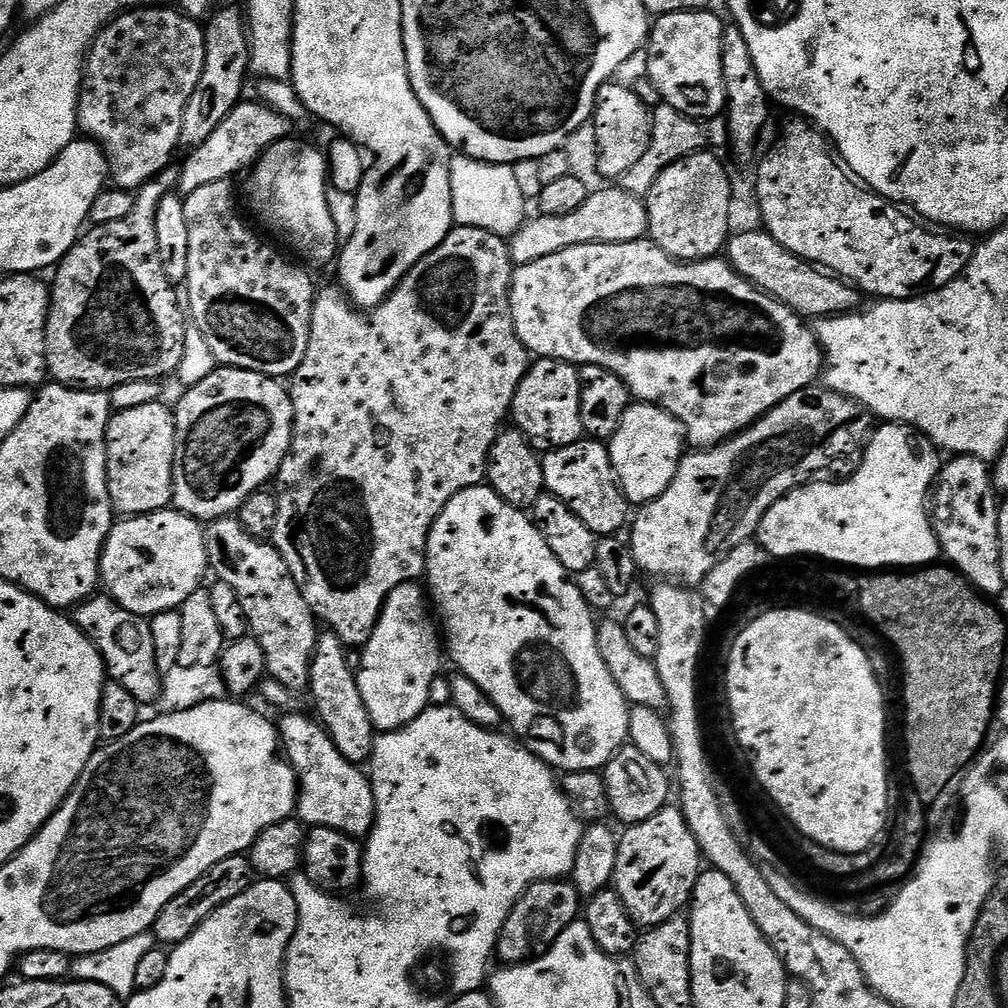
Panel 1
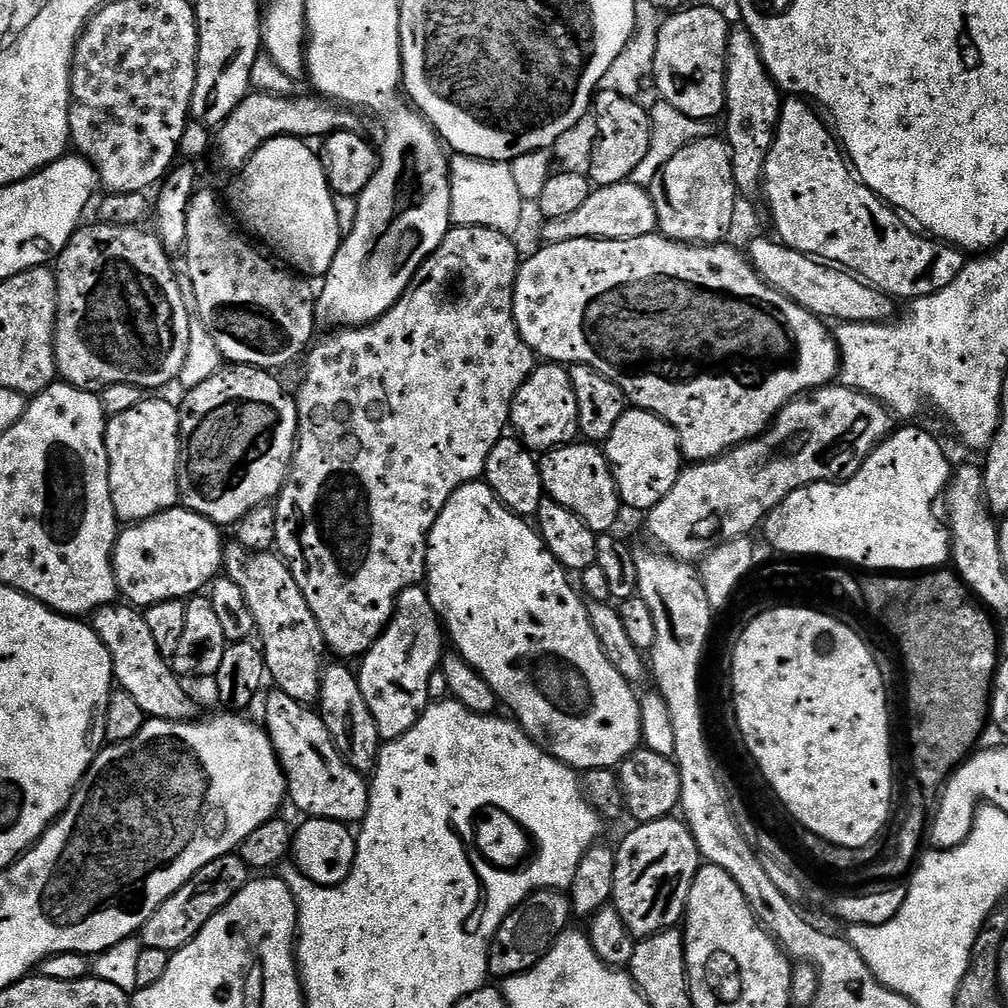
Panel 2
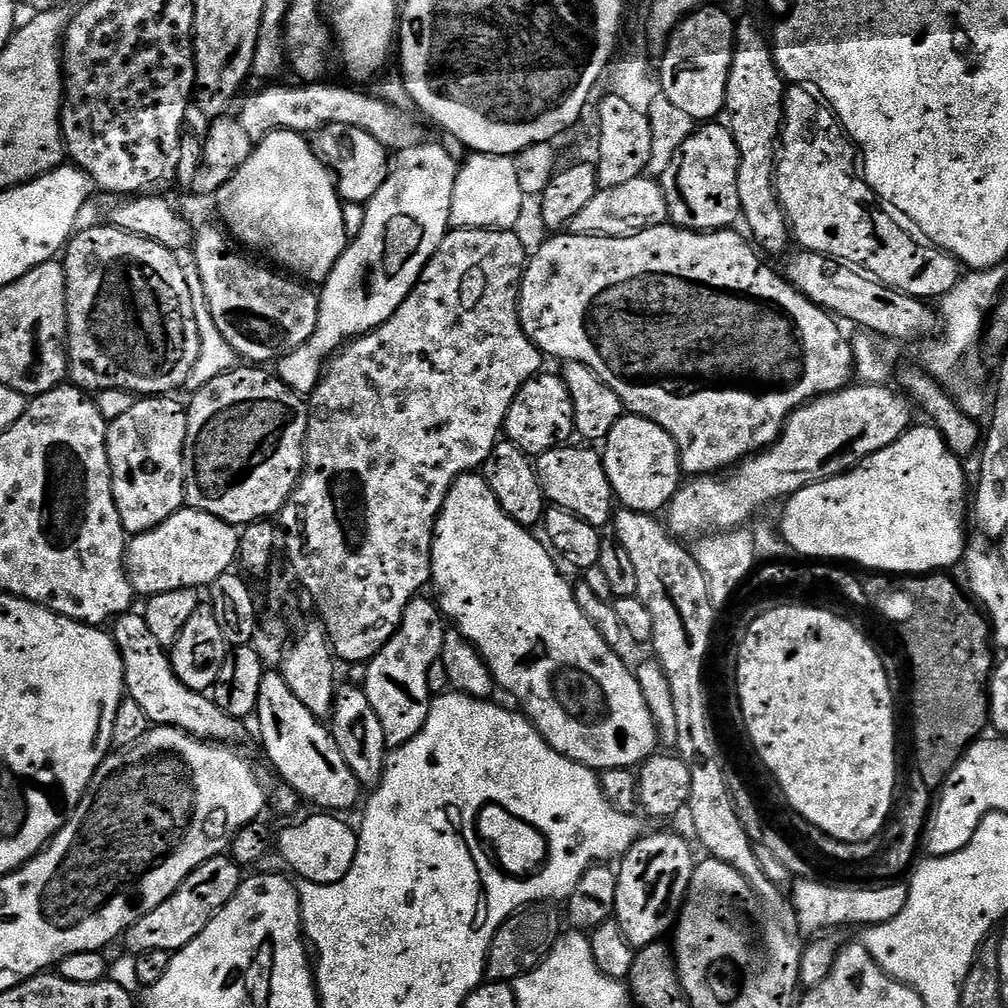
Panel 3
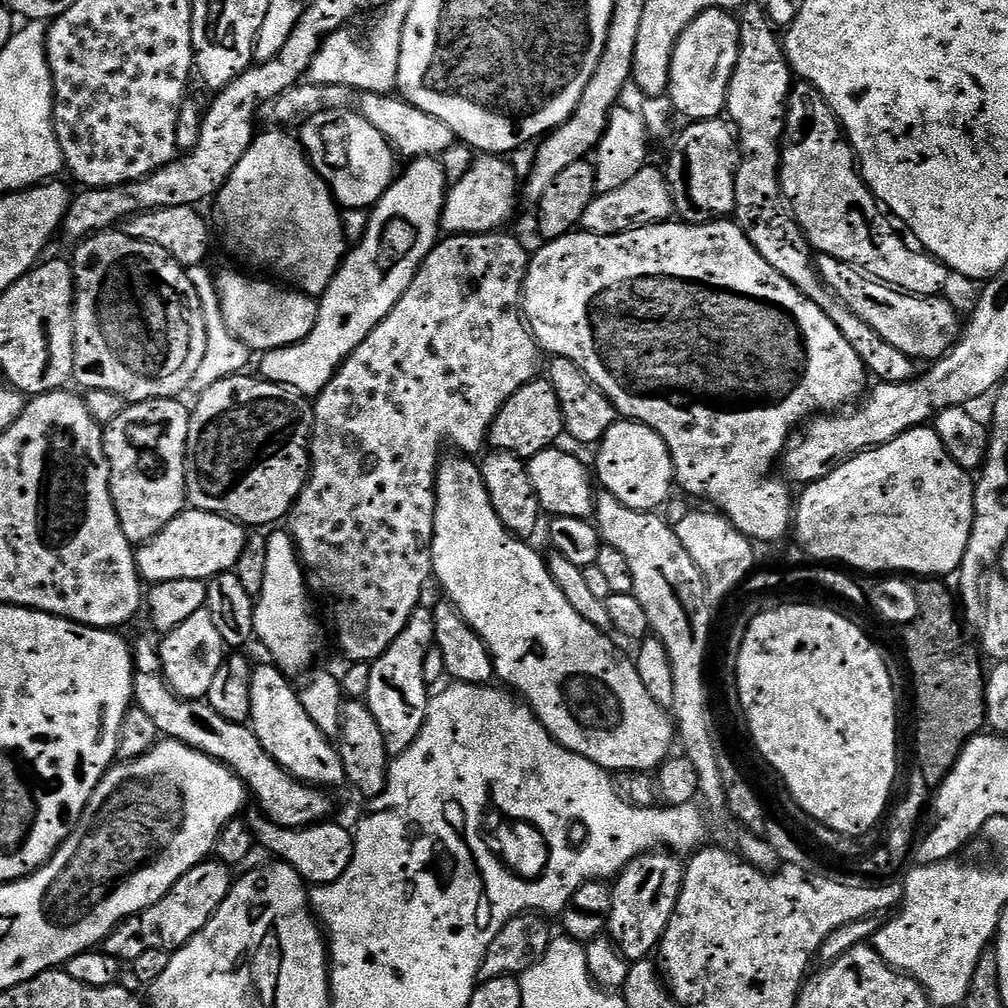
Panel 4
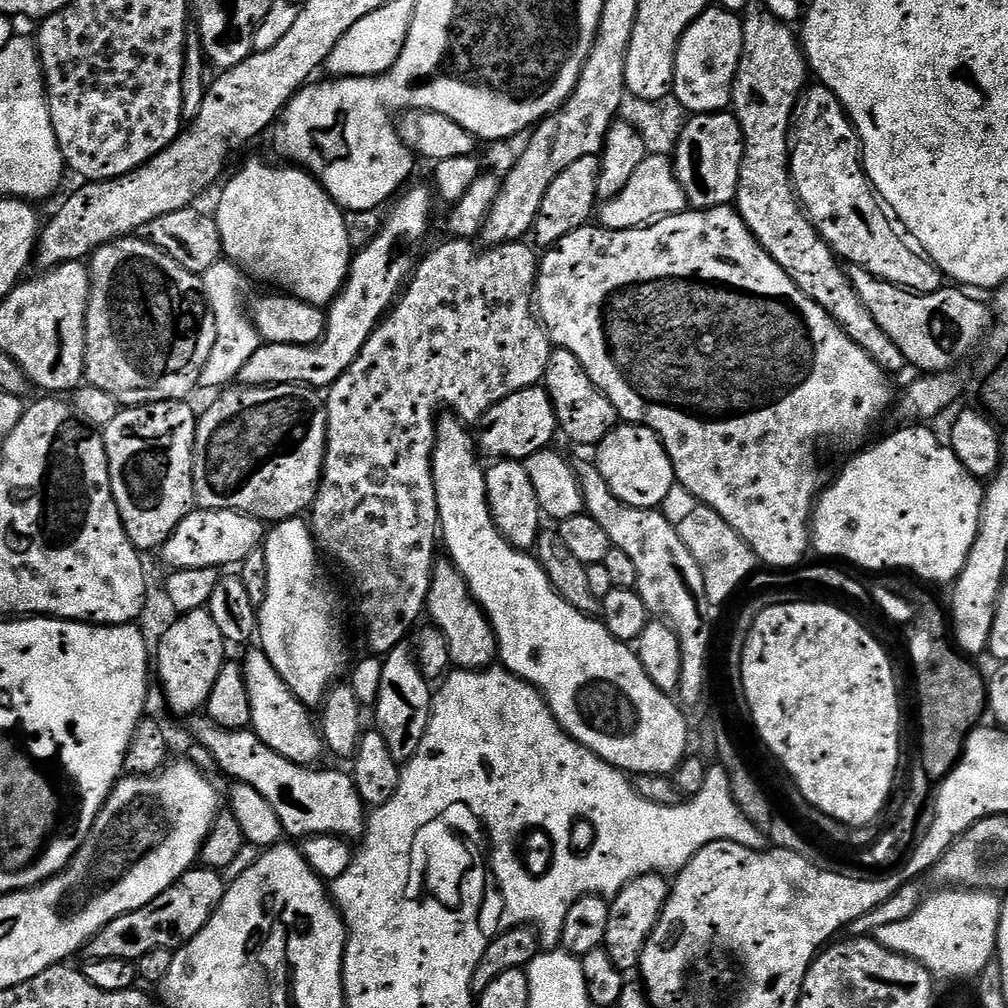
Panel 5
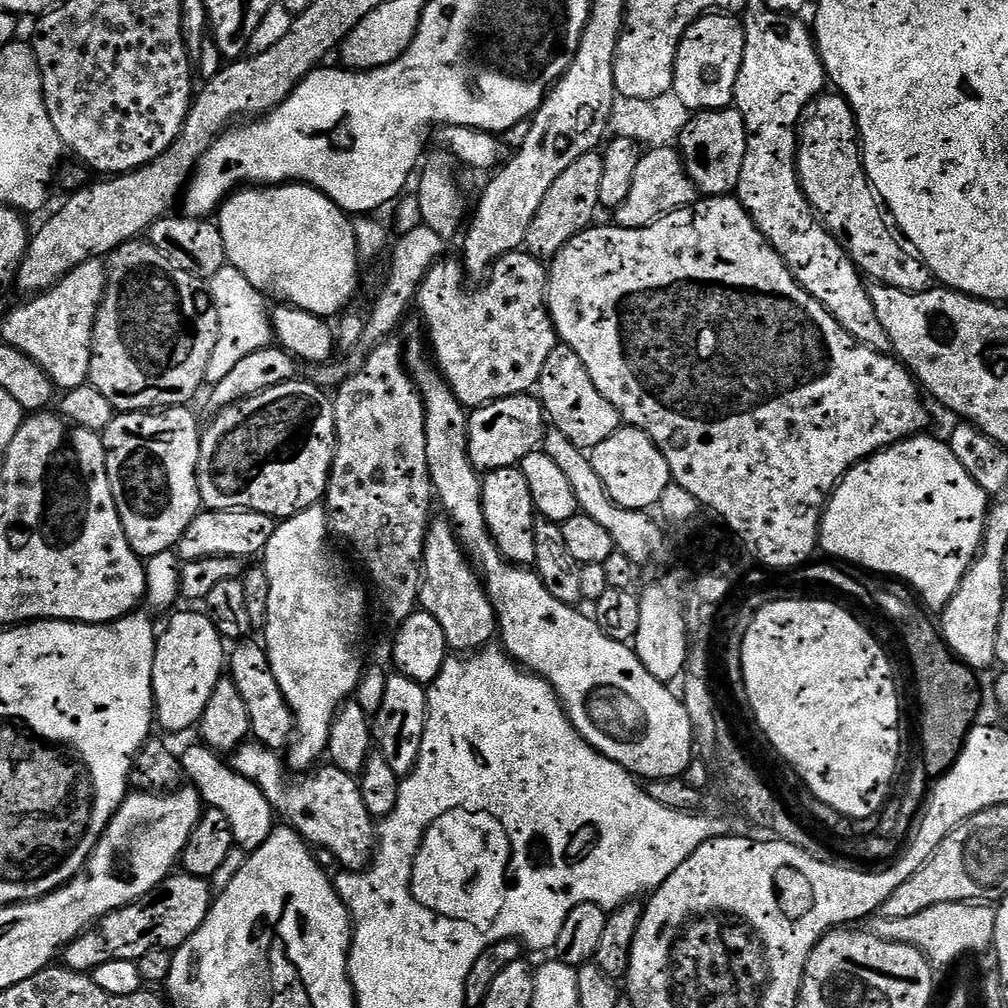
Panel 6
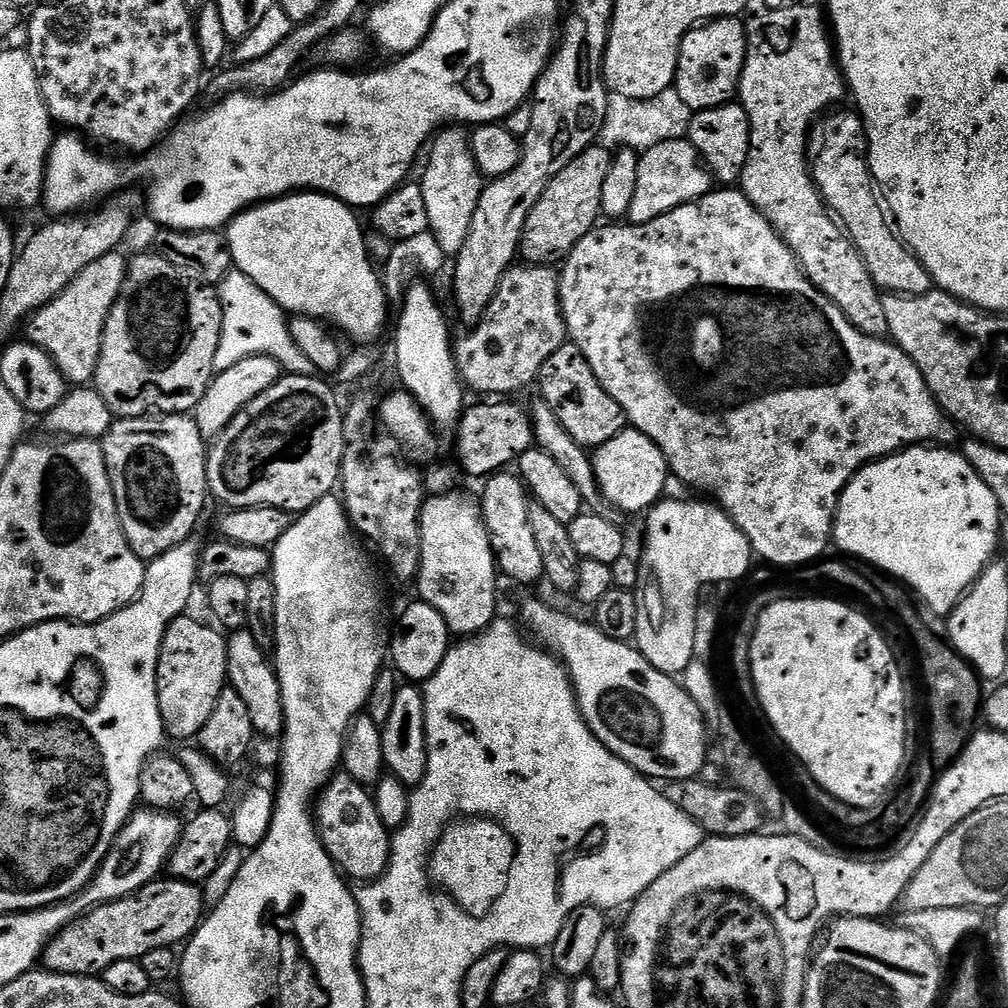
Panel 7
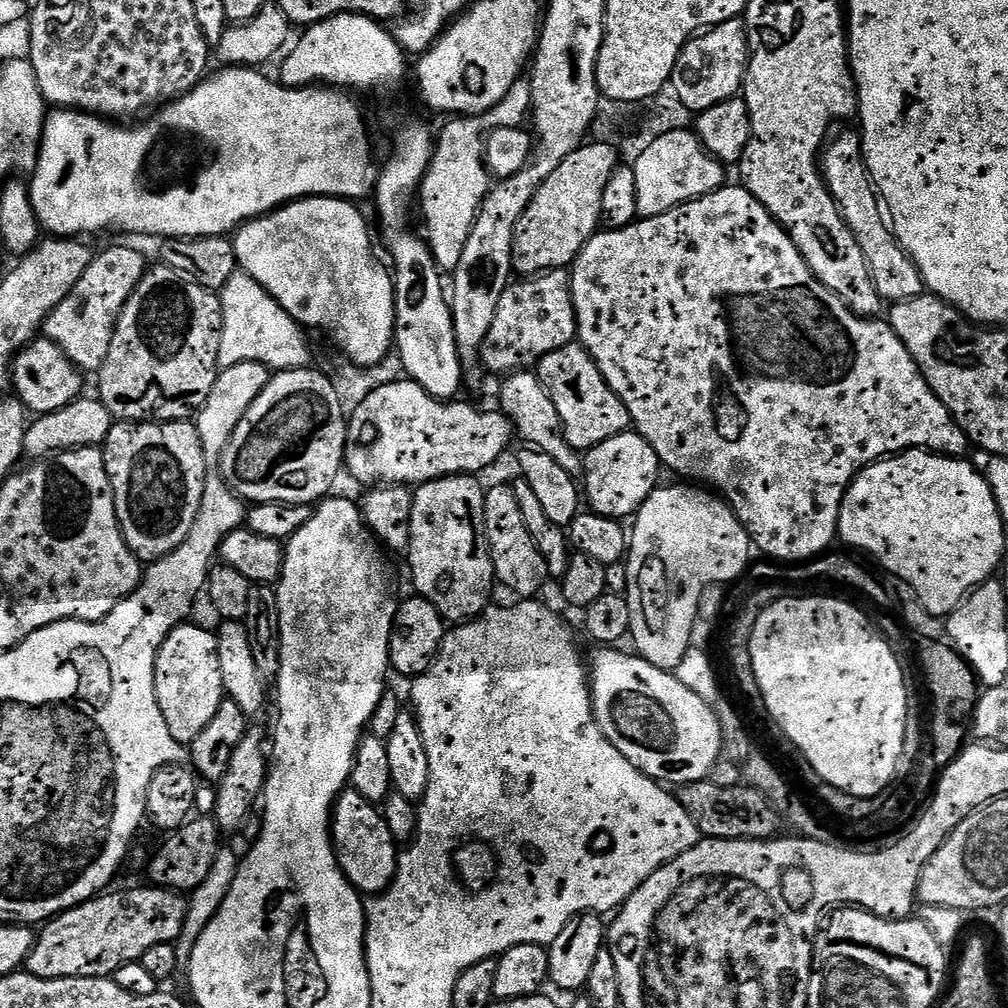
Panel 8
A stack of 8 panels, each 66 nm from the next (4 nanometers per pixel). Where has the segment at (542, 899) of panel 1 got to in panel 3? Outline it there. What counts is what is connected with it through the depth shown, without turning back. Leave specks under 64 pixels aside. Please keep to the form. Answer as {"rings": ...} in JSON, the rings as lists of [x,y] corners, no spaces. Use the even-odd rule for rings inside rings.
{"rings":[[[541,902],[533,904],[529,907],[520,909],[519,912],[514,913],[513,916],[508,916],[506,922],[502,922],[502,926],[494,934],[494,938],[488,947],[488,962],[486,965],[486,976],[492,982],[514,982],[519,976],[524,976],[528,972],[540,965],[544,959],[552,952],[552,947],[555,946],[556,941],[562,935],[560,929],[560,920],[562,924],[562,916],[556,912],[551,912],[547,903]]]}

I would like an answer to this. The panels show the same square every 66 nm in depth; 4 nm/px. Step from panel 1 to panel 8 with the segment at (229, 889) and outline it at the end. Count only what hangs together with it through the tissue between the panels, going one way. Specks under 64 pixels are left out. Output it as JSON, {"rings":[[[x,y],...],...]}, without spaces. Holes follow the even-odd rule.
{"rings":[[[147,887],[128,888],[125,892],[108,890],[52,917],[39,929],[28,951],[26,971],[47,980],[79,976],[112,978],[122,966],[139,962],[146,950],[176,944],[184,934],[188,900],[171,888]]]}

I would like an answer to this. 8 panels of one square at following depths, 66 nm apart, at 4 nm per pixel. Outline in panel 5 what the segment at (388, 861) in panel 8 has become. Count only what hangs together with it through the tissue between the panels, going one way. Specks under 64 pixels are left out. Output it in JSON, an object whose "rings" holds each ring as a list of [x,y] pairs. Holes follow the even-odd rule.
{"rings":[[[206,714],[193,715],[187,724],[196,735],[195,743],[205,747],[213,756],[217,769],[221,768],[232,782],[253,787],[266,798],[289,837],[363,837],[366,806],[360,800],[356,783],[347,771],[335,772],[332,768],[290,762],[290,758],[282,758],[270,750],[270,746],[266,746],[266,742],[262,742],[262,738],[258,738],[255,732],[223,728]]]}

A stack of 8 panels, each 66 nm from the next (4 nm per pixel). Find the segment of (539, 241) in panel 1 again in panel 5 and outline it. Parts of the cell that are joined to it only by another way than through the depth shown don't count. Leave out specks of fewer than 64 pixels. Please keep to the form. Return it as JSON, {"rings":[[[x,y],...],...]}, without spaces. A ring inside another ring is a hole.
{"rings":[[[649,155],[634,170],[630,182],[614,198],[603,201],[598,208],[598,224],[601,228],[609,228],[611,232],[621,232],[631,228],[642,228],[664,216],[673,216],[679,212],[689,211],[690,205],[682,186],[676,177],[673,161],[667,156]]]}

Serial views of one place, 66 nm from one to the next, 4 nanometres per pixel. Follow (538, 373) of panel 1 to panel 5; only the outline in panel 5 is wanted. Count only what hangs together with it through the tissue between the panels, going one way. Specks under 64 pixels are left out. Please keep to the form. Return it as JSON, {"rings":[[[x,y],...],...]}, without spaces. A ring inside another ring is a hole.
{"rings":[[[537,386],[518,390],[502,402],[498,402],[478,421],[478,448],[485,457],[505,460],[526,461],[530,454],[538,454],[549,447],[552,439],[558,436],[556,411],[547,388]]]}

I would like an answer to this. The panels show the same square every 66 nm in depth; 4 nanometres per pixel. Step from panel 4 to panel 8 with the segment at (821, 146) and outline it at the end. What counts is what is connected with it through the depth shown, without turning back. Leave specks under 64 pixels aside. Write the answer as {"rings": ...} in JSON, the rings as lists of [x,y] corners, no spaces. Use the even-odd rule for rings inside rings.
{"rings":[[[844,132],[834,140],[822,152],[824,183],[836,199],[836,204],[840,207],[844,221],[848,223],[848,229],[854,234],[858,246],[862,246],[862,254],[866,258],[881,301],[894,305],[925,295],[922,274],[896,239],[896,230],[892,227],[892,213],[882,199],[882,193],[876,188],[875,179],[868,173],[862,151],[861,133]]]}

